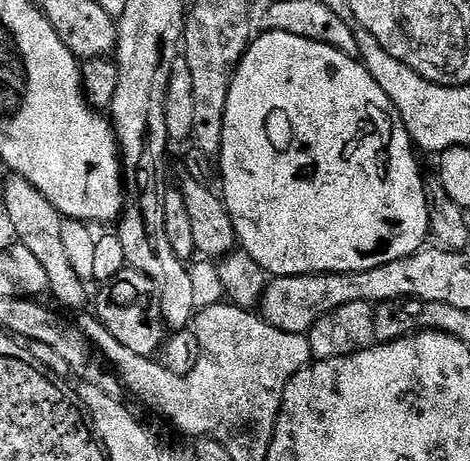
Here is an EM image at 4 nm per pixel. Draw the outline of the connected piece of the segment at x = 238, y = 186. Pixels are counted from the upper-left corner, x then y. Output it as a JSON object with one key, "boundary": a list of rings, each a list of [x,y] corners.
{"boundary":[[[268,31],[253,37],[248,45],[248,50],[242,55],[240,63],[237,64],[236,72],[229,86],[229,94],[226,96],[225,118],[222,124],[221,146],[218,153],[220,160],[220,186],[222,199],[227,215],[232,218],[233,228],[235,230],[235,241],[239,243],[242,249],[254,258],[264,269],[268,276],[285,278],[286,276],[298,276],[299,274],[334,274],[334,273],[358,273],[366,272],[367,269],[378,268],[379,266],[390,264],[394,261],[402,261],[404,258],[411,258],[413,255],[420,253],[424,241],[430,238],[429,220],[428,220],[428,193],[424,178],[420,175],[420,166],[416,163],[417,151],[414,149],[414,143],[411,136],[404,127],[402,116],[391,102],[390,96],[379,87],[378,82],[370,74],[367,68],[360,60],[353,59],[348,54],[343,54],[340,50],[335,50],[336,46],[327,42],[319,42],[314,39],[306,39],[302,36],[291,35],[286,31]]]}

